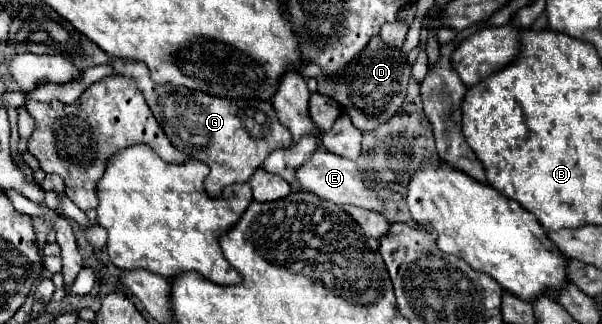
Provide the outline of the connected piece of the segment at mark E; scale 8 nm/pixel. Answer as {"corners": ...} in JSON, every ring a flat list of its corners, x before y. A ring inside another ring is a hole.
{"corners":[[318,148,306,164,296,168,296,180,306,192,312,192,312,194,316,194,316,196,320,196,324,200,330,200,330,202,334,202,338,206,352,204,352,206,374,210,374,212,382,212,382,202,376,198,376,194,370,188,366,188,362,184,356,162,340,158,340,156,336,156,336,154,332,154,332,152,324,150,324,148]]}

